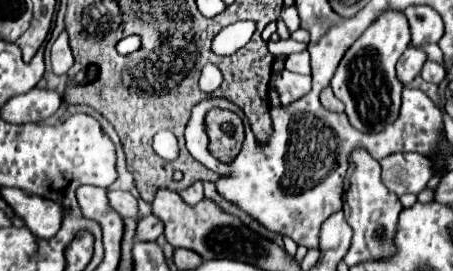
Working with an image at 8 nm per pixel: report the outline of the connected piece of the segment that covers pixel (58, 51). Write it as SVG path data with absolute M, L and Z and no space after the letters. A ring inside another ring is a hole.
M63 30L51 48L51 68L53 68L53 74L59 76L59 74L65 74L71 66L73 66L73 56L71 56L67 32Z

